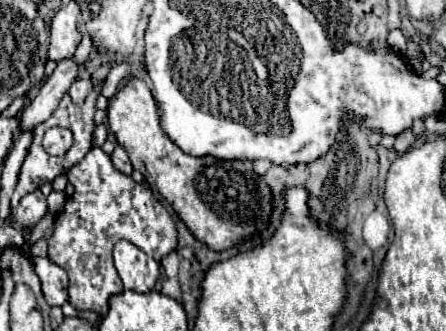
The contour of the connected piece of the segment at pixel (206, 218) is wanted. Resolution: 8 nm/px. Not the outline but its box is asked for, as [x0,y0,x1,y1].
[108,76,272,250]

